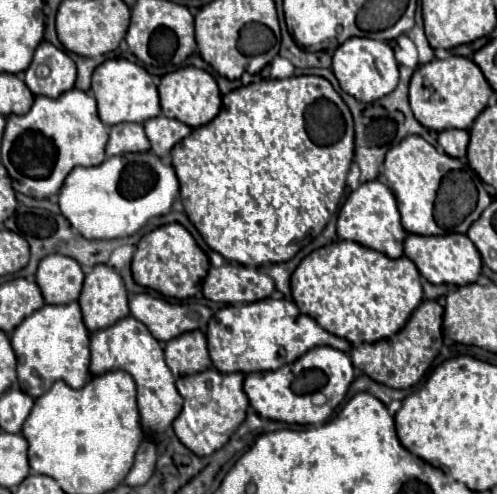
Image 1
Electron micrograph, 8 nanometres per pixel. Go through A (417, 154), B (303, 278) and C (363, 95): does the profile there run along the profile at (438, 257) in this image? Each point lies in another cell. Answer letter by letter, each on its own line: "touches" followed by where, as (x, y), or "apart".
A: touches (425, 235)
B: touches (415, 265)
C: apart

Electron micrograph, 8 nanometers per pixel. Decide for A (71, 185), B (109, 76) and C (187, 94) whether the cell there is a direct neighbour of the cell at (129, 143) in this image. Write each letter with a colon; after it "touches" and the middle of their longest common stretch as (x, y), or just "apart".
A: touches (128, 152)
B: touches (126, 122)
C: apart

